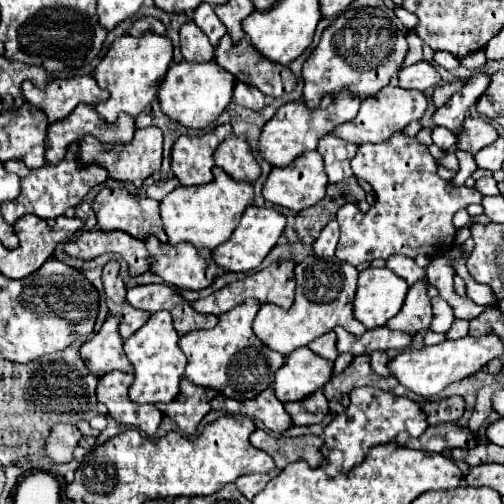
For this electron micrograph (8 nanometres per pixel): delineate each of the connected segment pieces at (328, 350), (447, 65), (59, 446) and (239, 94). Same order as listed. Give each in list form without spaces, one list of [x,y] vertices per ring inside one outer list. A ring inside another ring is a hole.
[[[327,332],[325,336],[319,336],[317,340],[313,340],[313,342],[309,344],[309,348],[311,348],[315,354],[319,354],[319,356],[323,356],[323,358],[327,358],[327,360],[337,360],[337,356],[339,356],[335,332]]]
[[[435,52],[433,60],[435,60],[435,64],[443,66],[445,70],[453,70],[453,68],[457,68],[457,66],[459,66],[459,60],[457,60],[457,58],[453,58],[453,56],[451,56],[451,54],[447,54],[447,52],[443,52],[443,54],[439,54],[439,56],[437,56],[437,52]]]
[[[57,424],[53,426],[45,452],[49,458],[53,458],[57,464],[71,462],[73,460],[73,450],[77,442],[81,440],[81,432],[73,424]]]
[[[237,82],[237,84],[235,84],[235,92],[233,92],[233,94],[235,94],[235,96],[233,96],[233,100],[235,100],[237,104],[241,104],[241,106],[249,108],[249,110],[259,112],[259,110],[263,110],[263,108],[265,108],[265,94],[263,94],[263,92],[259,92],[257,88],[249,86],[249,84]]]

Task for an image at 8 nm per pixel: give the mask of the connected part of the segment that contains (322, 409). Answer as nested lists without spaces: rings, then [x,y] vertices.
[[[317,390],[313,396],[309,396],[309,398],[301,400],[301,402],[287,402],[285,410],[291,416],[293,424],[309,426],[309,424],[319,424],[327,416],[329,402],[323,396],[323,392]]]

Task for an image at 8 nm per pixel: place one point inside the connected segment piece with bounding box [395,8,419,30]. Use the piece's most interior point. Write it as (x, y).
(409, 20)

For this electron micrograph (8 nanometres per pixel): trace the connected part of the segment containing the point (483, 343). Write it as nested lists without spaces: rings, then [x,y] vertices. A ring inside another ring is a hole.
[[[495,334],[481,336],[481,338],[465,336],[459,340],[445,340],[437,346],[425,346],[421,350],[405,350],[389,362],[389,370],[411,392],[421,394],[425,398],[435,398],[439,396],[439,392],[443,392],[445,386],[475,374],[489,360],[501,358],[501,356],[503,356],[503,342],[499,336]]]

